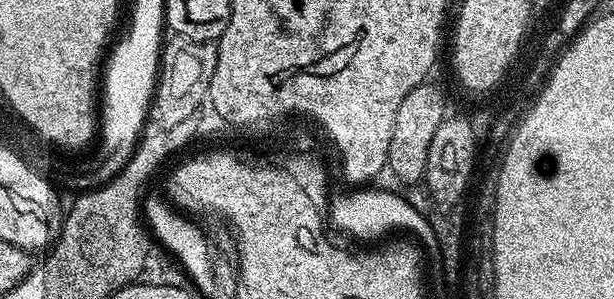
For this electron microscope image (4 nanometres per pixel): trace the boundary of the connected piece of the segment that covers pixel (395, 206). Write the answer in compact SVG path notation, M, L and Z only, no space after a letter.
M362 186L350 190L352 192L342 194L334 204L332 202L329 205L330 214L328 213L331 225L333 222L338 229L362 239L359 240L362 242L372 242L368 240L378 238L392 230L410 230L424 244L429 256L439 261L441 259L440 247L427 215L424 212L421 213L400 195L372 187L376 186Z

